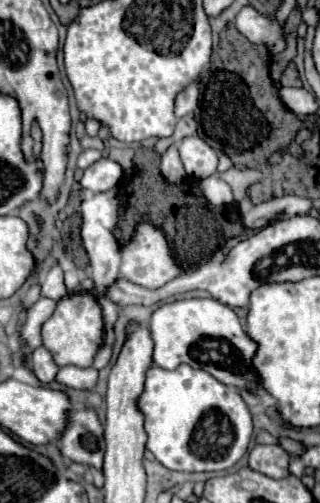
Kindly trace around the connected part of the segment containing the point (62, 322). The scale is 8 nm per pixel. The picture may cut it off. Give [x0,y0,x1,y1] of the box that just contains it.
[42,291,104,367]

